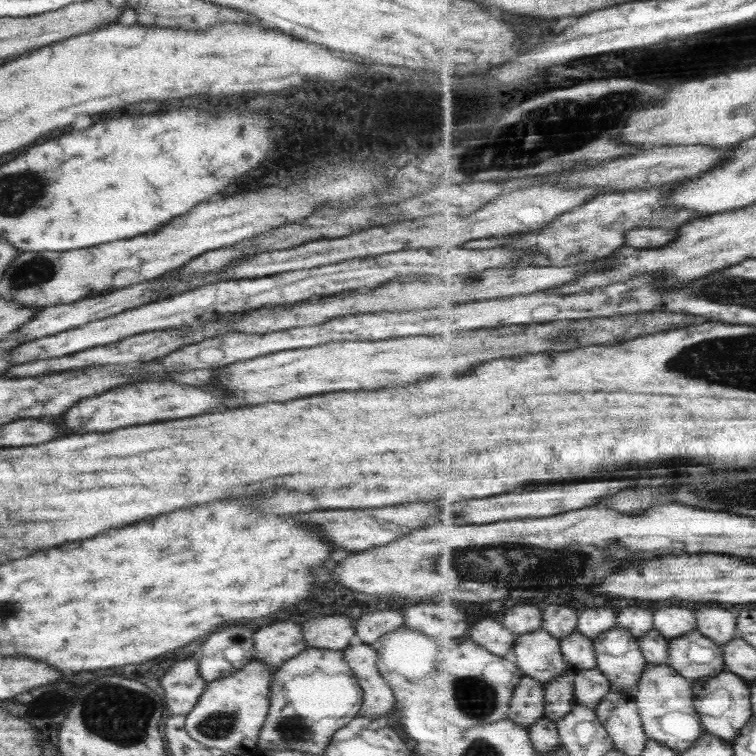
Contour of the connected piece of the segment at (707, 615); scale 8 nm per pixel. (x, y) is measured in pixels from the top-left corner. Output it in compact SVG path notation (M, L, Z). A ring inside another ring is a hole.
M702 606L698 610L699 631L712 640L726 645L736 640L739 635L739 616L732 610L716 608L716 606Z

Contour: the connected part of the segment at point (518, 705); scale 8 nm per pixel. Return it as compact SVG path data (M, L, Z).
M524 674L511 703L510 718L524 727L532 727L547 714L546 684Z

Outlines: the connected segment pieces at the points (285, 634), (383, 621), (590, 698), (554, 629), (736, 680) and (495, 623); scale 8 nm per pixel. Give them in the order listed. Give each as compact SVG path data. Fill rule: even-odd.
M290 620L262 626L262 628L254 634L254 646L257 653L253 658L265 662L274 672L289 658L296 656L299 652L302 652L308 647L305 640L302 640L302 630L300 630L300 626L294 624L294 622L290 622Z
M380 610L372 616L356 620L355 640L373 646L380 636L394 632L402 626L402 614L396 610Z
M580 670L576 672L576 692L579 704L597 709L611 693L612 681L603 670Z
M551 604L545 609L543 628L562 640L579 630L581 612L570 606Z
M728 670L719 674L719 676L708 676L696 680L694 684L696 697L694 706L702 715L702 723L706 730L724 741L735 744L736 739L747 728L755 714L752 684L746 678L742 678L739 674L734 674Z
M486 618L482 620L469 637L491 650L494 654L509 657L519 640L517 634L510 630L503 620Z

